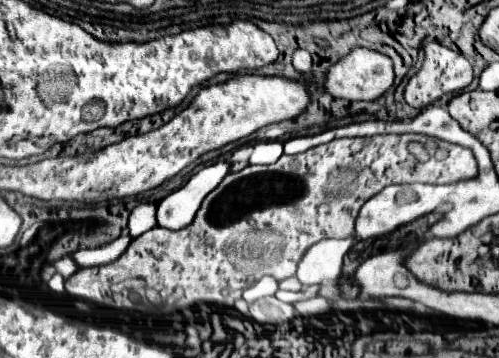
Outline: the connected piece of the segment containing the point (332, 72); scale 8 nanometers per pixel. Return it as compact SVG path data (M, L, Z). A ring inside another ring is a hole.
M354 47L346 57L338 59L332 67L328 67L324 77L324 91L332 97L340 97L346 101L376 101L394 85L394 69L392 59L364 47Z

